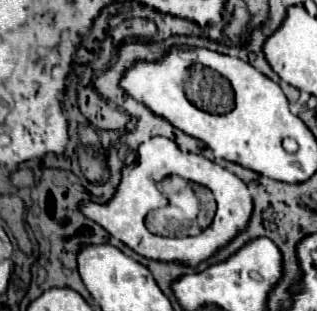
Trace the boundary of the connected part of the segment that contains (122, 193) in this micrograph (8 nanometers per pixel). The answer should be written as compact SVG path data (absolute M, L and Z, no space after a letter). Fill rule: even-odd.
M155 136L147 142L143 142L139 146L139 150L131 152L131 156L125 160L123 178L121 178L115 198L109 200L107 204L83 202L81 210L87 218L91 218L99 226L103 226L113 238L127 244L139 256L157 260L157 262L179 262L179 264L187 264L189 268L195 268L203 260L213 256L219 248L227 246L237 234L241 234L247 228L247 224L251 220L251 212L253 212L253 198L251 198L245 182L239 180L229 170L221 168L219 164L215 164L213 160L207 160L201 154L181 152L179 146L175 142L171 142L169 138ZM171 174L177 174L191 182L197 182L213 192L213 196L217 200L217 214L205 232L201 232L197 236L185 236L185 238L161 238L161 236L155 236L149 230L145 230L145 216L151 210L167 204L167 198L157 190L157 184Z

